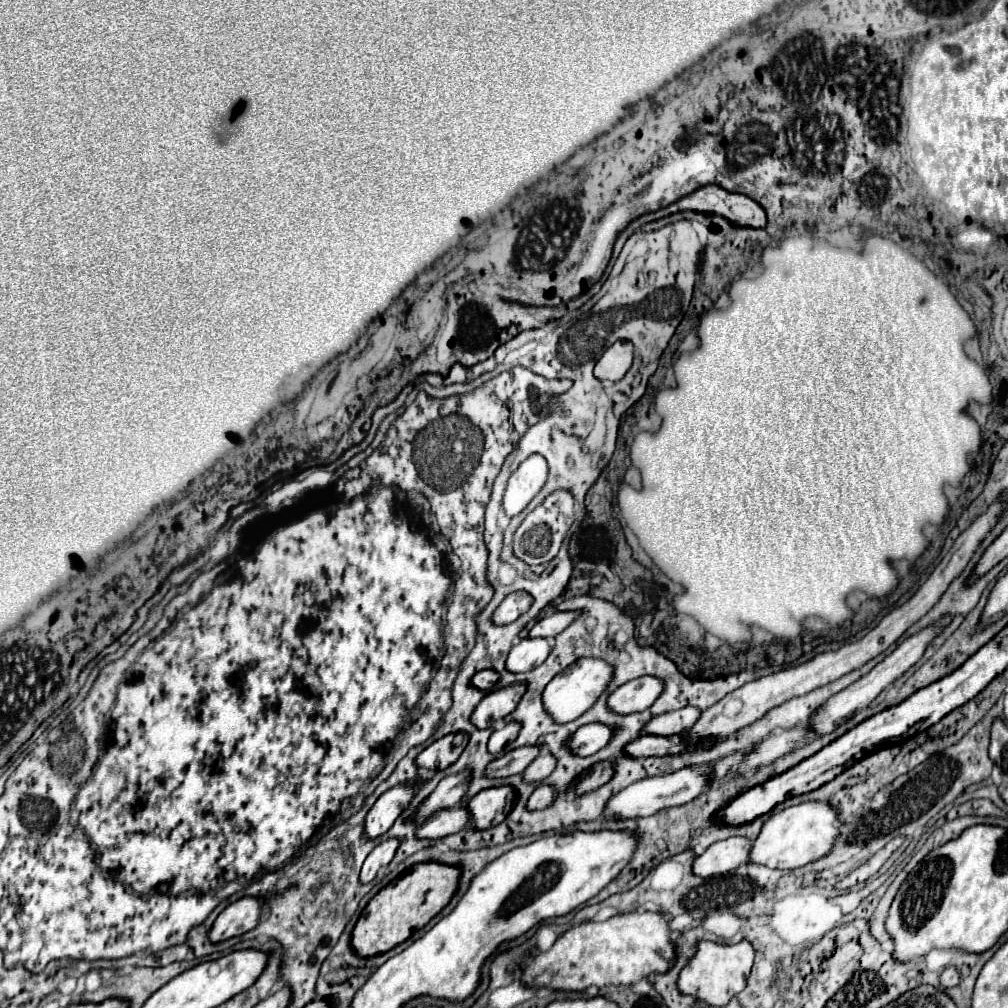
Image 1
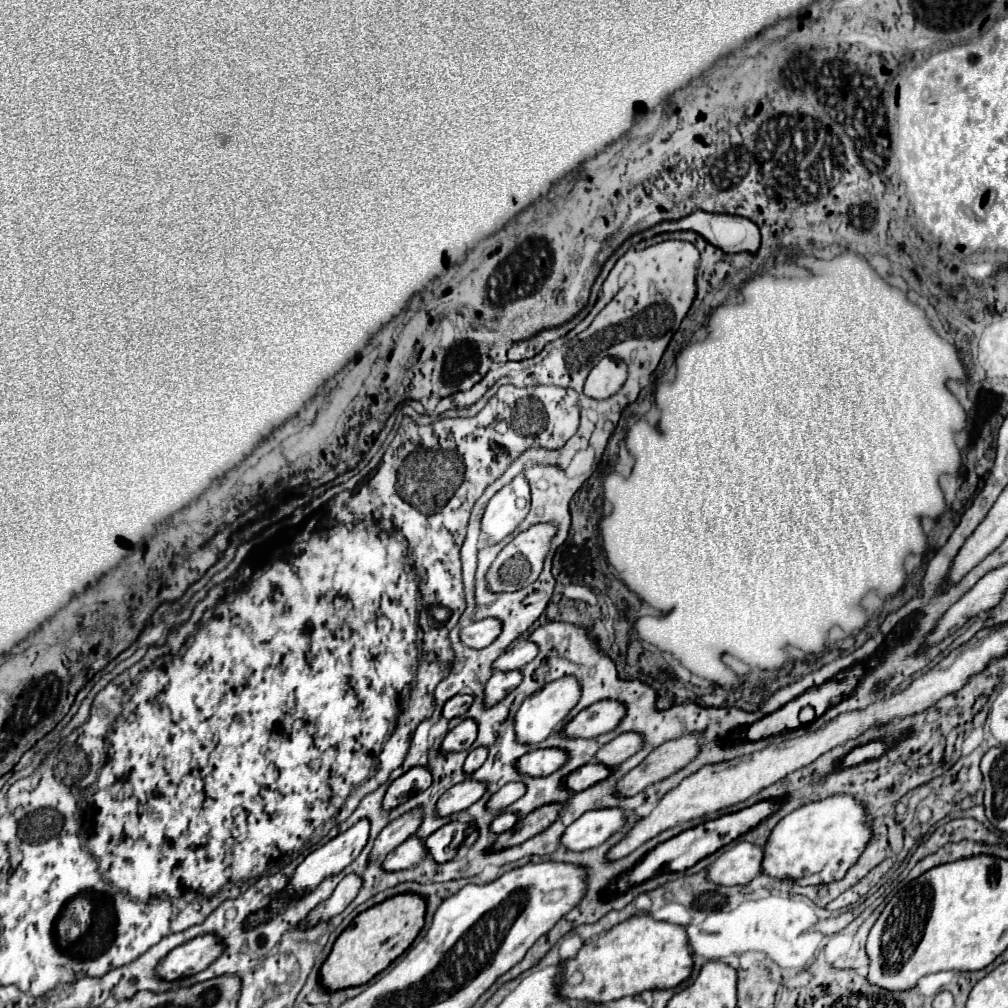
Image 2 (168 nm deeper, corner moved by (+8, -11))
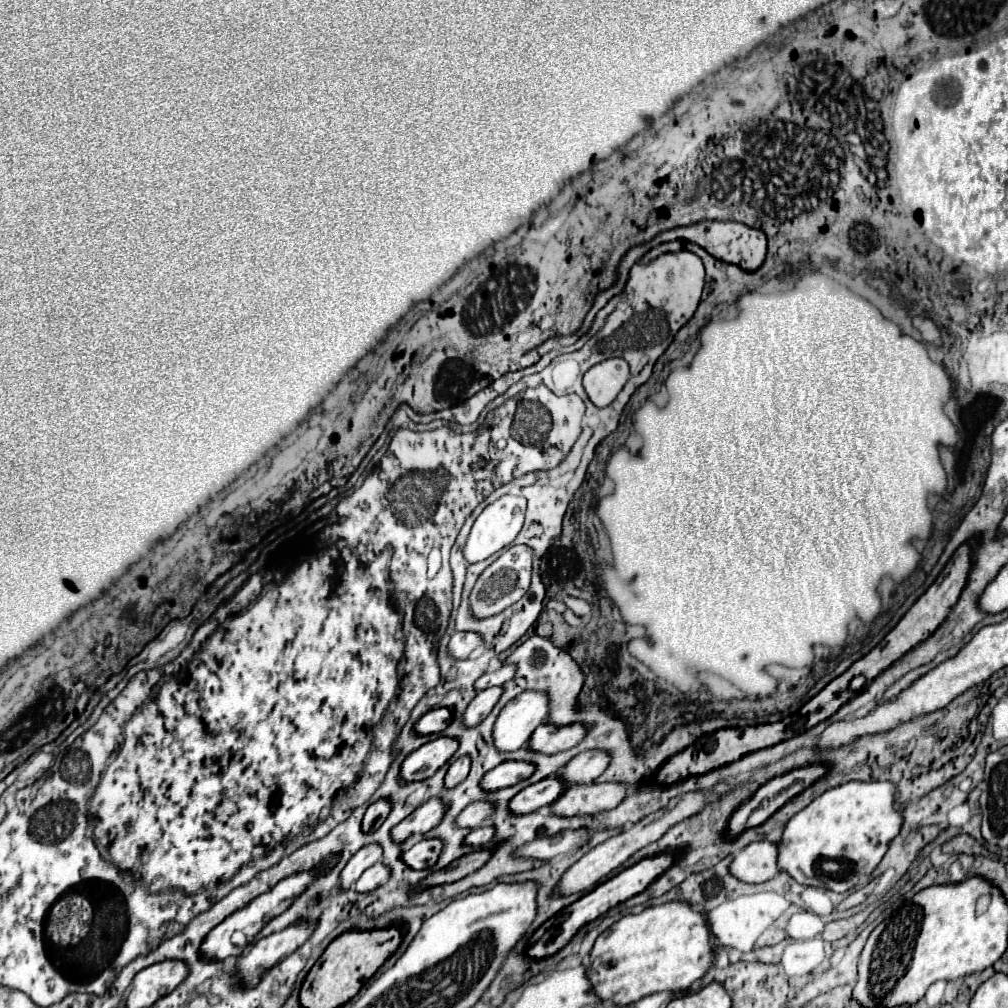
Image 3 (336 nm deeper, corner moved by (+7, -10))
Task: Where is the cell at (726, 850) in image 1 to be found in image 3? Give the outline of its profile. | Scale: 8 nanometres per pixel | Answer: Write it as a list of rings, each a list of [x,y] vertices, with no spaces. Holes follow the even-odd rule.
[[[769,841],[749,843],[733,855],[729,873],[743,883],[763,883],[773,879],[779,873],[777,845]]]

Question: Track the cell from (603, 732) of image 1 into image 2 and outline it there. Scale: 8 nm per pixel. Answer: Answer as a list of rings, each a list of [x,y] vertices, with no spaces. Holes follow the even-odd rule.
[[[556,748],[532,750],[516,760],[516,770],[526,776],[548,776],[566,762],[566,752]]]

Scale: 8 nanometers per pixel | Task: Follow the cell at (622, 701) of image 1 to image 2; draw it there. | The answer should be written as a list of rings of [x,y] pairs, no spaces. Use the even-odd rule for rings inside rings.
[[[602,700],[588,708],[584,708],[578,716],[574,716],[564,728],[562,734],[566,738],[596,738],[614,730],[624,718],[626,708],[620,702]]]

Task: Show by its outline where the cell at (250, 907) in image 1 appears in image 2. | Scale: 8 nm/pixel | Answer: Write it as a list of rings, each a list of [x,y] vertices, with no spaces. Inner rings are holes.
[[[212,934],[198,936],[188,944],[174,948],[168,956],[164,956],[164,960],[160,960],[160,964],[156,966],[156,976],[166,982],[188,978],[208,968],[208,964],[212,964],[212,960],[220,956],[222,948],[224,946],[218,936]]]

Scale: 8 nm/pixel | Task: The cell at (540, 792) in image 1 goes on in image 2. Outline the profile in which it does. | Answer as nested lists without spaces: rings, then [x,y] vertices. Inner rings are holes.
[[[502,812],[502,814],[494,816],[494,820],[492,820],[492,824],[490,824],[490,832],[492,832],[492,834],[508,832],[508,830],[512,830],[512,828],[516,826],[516,822],[518,822],[518,816],[516,816],[516,814],[512,814],[512,812]]]

